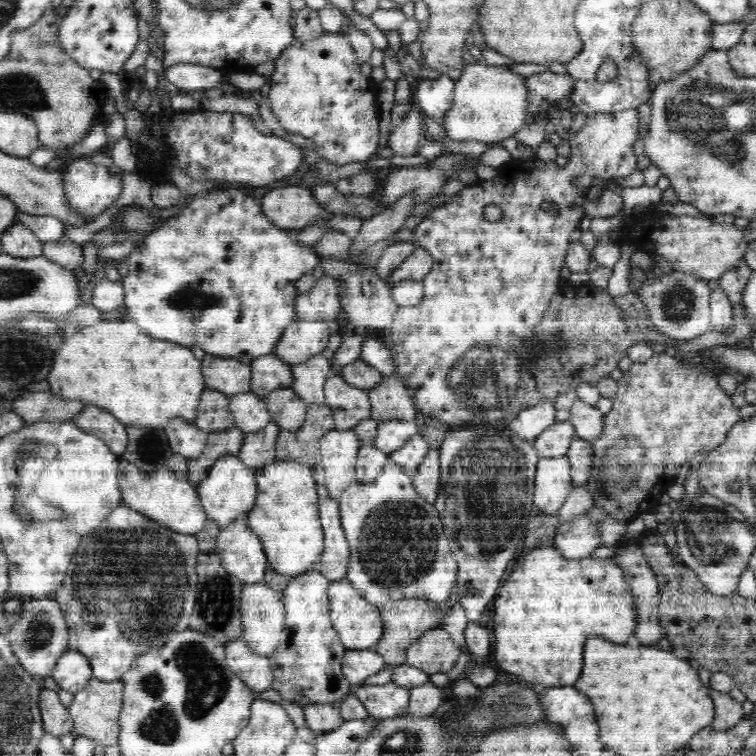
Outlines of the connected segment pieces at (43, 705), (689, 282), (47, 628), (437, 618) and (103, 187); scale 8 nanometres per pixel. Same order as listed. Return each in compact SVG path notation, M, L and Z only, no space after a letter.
M42 689L39 694L39 709L45 732L59 737L73 731L74 721L69 709L62 706L58 693L50 689Z
M679 270L672 271L669 275L662 274L655 280L650 279L647 272L647 281L643 281L645 285L640 287L639 294L636 294L636 297L644 303L645 311L650 316L655 329L676 341L691 340L712 331L709 313L711 289L707 280Z
M50 598L34 599L28 602L24 606L22 618L10 626L8 633L13 654L22 668L41 680L49 676L58 659L65 653L64 650L68 650L69 627L58 603Z
M452 595L449 602L451 603L447 605L446 610L442 609L440 604L421 599L405 599L382 604L380 606L380 613L385 631L372 649L380 654L380 656L383 656L387 665L404 664L407 661L407 648L410 648L410 645L417 638L420 638L424 632L438 627L442 622L442 614L450 610L457 602L457 598Z
M87 156L69 160L61 170L63 194L66 195L66 204L72 211L88 214L88 216L98 216L106 208L110 208L122 194L121 176L110 172L110 168L106 166L90 163Z

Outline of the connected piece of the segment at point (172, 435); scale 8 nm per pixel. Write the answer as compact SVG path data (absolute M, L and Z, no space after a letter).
M170 420L164 427L172 451L187 459L202 455L207 444L208 433L186 420Z

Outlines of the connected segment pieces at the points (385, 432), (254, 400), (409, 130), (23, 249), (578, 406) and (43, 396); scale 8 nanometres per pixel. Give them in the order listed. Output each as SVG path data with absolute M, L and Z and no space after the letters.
M387 420L378 423L375 446L386 455L401 448L418 433L415 421Z
M251 391L229 397L229 407L234 425L246 434L261 431L272 421L265 399Z
M412 110L408 116L402 118L402 122L394 128L390 127L390 136L387 145L400 156L416 155L420 145L422 134L422 122L424 114L422 110Z
M20 222L9 226L4 231L1 241L3 252L10 256L26 259L43 254L43 242Z
M576 399L570 409L569 421L575 428L576 437L591 441L601 435L605 413L583 400Z
M50 392L28 393L11 400L11 411L28 425L42 420L70 421L84 408L80 400L62 400Z

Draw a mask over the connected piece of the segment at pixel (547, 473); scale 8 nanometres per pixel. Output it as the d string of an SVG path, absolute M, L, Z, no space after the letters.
M567 456L539 459L536 474L533 504L535 511L557 514L574 489Z

